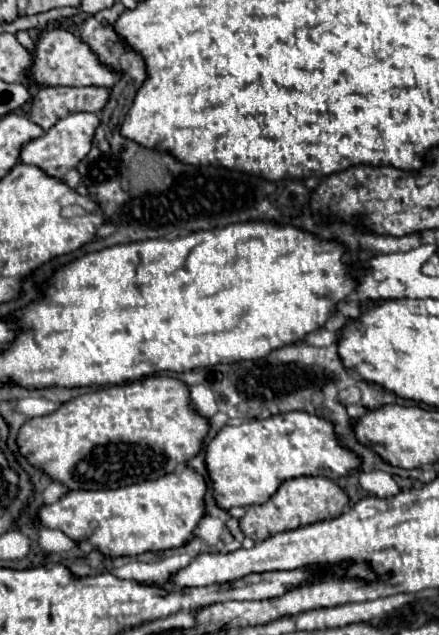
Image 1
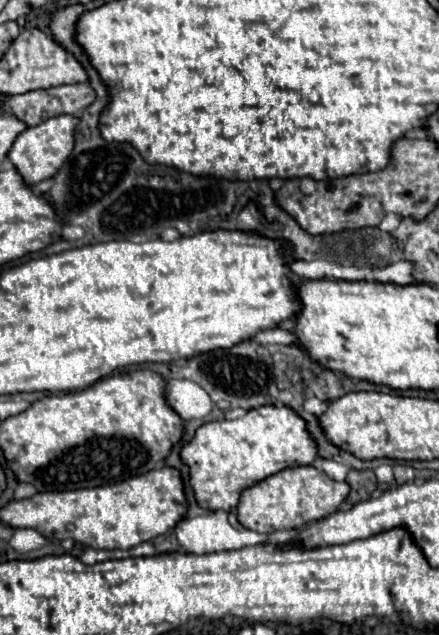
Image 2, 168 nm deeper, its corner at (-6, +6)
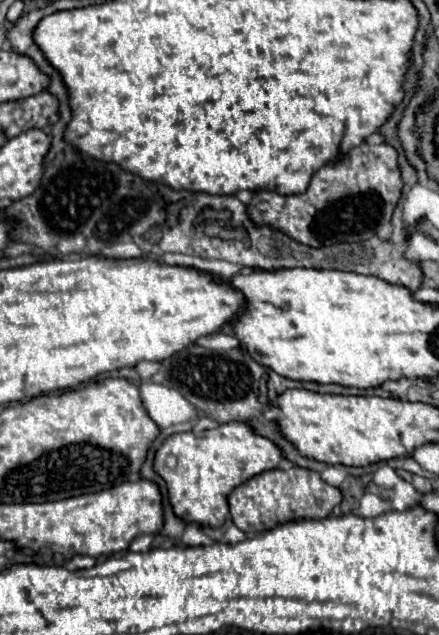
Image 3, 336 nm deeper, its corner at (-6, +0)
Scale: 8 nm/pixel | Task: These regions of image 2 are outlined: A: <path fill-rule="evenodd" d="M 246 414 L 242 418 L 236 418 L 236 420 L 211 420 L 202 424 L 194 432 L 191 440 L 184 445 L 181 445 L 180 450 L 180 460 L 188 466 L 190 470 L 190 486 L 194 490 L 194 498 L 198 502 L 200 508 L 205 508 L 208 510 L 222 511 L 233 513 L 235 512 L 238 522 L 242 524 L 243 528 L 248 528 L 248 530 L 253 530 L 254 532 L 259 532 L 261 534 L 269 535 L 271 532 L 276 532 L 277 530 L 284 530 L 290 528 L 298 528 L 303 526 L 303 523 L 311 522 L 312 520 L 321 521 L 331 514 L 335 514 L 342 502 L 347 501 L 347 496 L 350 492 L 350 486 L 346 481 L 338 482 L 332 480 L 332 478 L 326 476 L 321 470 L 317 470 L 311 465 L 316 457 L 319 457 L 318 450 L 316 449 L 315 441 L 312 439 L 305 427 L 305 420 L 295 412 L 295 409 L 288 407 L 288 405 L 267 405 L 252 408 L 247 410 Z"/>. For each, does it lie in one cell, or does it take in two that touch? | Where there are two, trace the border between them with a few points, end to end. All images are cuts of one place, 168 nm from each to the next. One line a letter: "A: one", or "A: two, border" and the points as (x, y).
A: two, border (310, 465), (286, 467), (249, 485), (239, 494), (235, 512)

